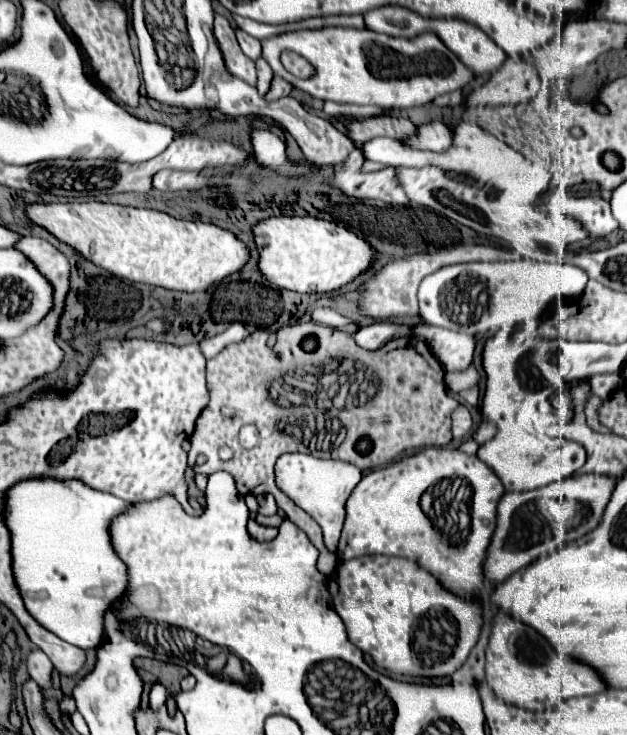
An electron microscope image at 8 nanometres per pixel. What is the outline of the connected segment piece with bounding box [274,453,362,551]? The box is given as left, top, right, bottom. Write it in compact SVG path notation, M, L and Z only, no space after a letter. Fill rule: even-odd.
M286 453L282 457L276 459L275 481L279 489L282 489L288 496L294 496L293 501L299 503L298 507L304 509L320 527L324 533L324 543L326 547L330 547L334 551L336 541L340 537L342 525L344 525L344 517L346 517L345 505L348 495L352 493L352 489L356 487L356 483L362 479L362 471L346 461L338 461L338 459L318 459L306 453ZM312 493L316 493L316 502ZM310 496L308 503L304 497Z

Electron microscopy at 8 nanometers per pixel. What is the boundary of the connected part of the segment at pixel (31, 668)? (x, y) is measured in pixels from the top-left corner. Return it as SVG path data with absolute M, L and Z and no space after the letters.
M34 649L30 651L30 655L26 657L26 667L28 667L28 673L30 677L40 685L40 687L50 687L50 673L52 673L52 663L48 661L48 657L40 651L40 649Z

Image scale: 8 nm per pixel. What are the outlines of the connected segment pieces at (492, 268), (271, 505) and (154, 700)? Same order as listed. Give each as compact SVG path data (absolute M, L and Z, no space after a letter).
M496 261L448 265L424 277L420 283L420 315L428 325L470 335L486 335L502 325L538 319L556 297L580 297L586 283L588 275L568 263Z
M258 495L256 499L260 503L258 513L262 513L262 515L274 515L274 513L278 513L278 507L276 507L276 501L274 501L272 495Z
M155 683L151 691L149 693L149 706L151 709L157 710L164 703L166 703L166 699L168 699L168 695L170 695L170 691L161 685L160 683Z

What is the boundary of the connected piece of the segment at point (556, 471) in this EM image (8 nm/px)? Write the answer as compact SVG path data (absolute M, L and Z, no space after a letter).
M498 429L498 433L482 443L476 453L504 483L506 491L532 491L552 481L574 475L586 463L586 449L564 437L548 437L530 433L530 429Z

